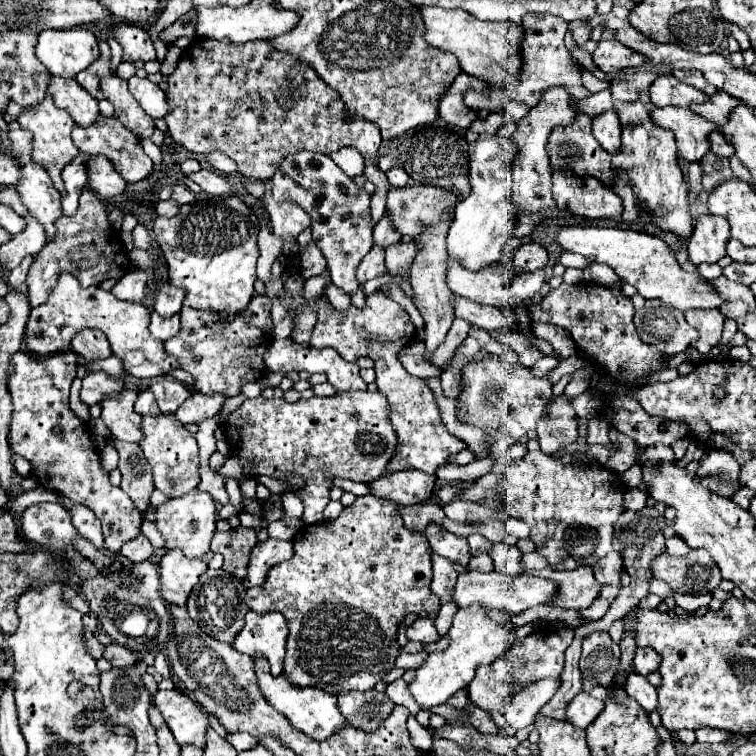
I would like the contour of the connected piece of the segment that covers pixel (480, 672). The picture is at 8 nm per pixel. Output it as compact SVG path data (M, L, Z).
M538 629L522 639L516 639L512 647L508 647L508 651L504 651L504 655L496 659L492 665L478 667L468 685L470 701L489 713L500 729L506 727L506 721L502 717L502 703L530 683L536 683L544 677L558 679L564 667L564 651L572 643L572 639L574 639L574 631L568 631L568 629L560 629L560 631Z

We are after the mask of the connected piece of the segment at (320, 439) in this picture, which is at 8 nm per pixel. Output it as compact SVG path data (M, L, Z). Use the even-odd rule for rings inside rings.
M344 391L334 397L312 397L308 401L296 401L288 403L284 399L272 397L256 397L248 399L232 411L224 421L222 421L222 431L226 435L226 441L230 445L230 455L240 457L250 461L246 465L246 475L260 477L268 475L274 479L286 479L292 475L298 475L304 479L304 485L296 489L294 493L302 499L304 503L304 523L318 523L322 521L322 511L324 505L328 503L328 491L332 489L330 479L326 477L326 469L332 469L332 473L340 479L358 479L360 483L372 483L380 475L384 475L386 465L390 463L394 449L396 449L396 433L390 425L390 407L386 403L386 397L380 393L370 393L370 391Z

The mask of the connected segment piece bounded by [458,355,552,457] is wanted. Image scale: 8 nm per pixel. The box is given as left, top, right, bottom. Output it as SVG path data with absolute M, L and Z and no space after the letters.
M500 355L486 357L484 361L480 359L478 363L468 363L462 369L462 385L464 387L458 393L458 403L462 409L466 409L462 423L484 431L484 451L488 451L488 457L494 457L494 453L490 453L494 433L500 431L506 421L514 419L524 429L536 429L536 421L544 419L544 407L550 401L548 395L552 395L552 383L548 377L536 377L530 369L522 367L520 363L512 365Z

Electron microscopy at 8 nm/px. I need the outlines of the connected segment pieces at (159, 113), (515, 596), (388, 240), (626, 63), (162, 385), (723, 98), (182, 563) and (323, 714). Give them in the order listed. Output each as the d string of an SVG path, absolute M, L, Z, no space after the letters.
M130 77L128 87L130 87L130 93L136 97L136 101L142 105L142 109L152 119L162 119L170 111L166 93L156 83L142 77Z
M468 571L458 577L454 599L456 599L458 607L468 607L472 603L480 603L486 609L506 609L510 613L522 613L534 605L550 605L554 601L556 591L558 591L558 585L544 577L522 575L516 579L508 579L506 575L500 575L498 571L490 571L490 573Z
M386 211L384 217L376 223L374 227L374 243L380 245L380 247L388 247L392 243L398 243L400 241L400 233L396 231L396 227L392 225L390 221L390 213Z
M612 31L602 33L598 47L592 53L592 61L606 75L614 75L628 67L644 65L644 59L640 59L640 55L636 55L636 51L628 51L628 47L624 47L624 43L620 43L616 39L616 35L612 35Z
M160 377L150 381L148 389L154 393L162 413L174 413L191 396L188 387L170 377Z
M716 91L706 103L692 103L690 109L694 113L700 113L704 119L712 119L714 123L724 125L724 119L728 119L728 111L732 111L732 107L736 107L736 99L732 99L728 93L724 91Z
M166 551L160 559L160 591L166 603L186 605L192 587L208 567L200 559L188 559L182 551Z
M254 655L252 657L254 661L254 671L256 671L256 677L258 677L258 687L264 695L264 699L274 707L278 709L282 715L286 715L292 725L300 731L304 731L308 737L312 739L328 739L338 727L344 725L344 717L342 713L338 711L338 705L336 705L336 697L332 693L326 693L318 687L296 687L292 685L284 675L278 675L276 679L270 675L270 669L268 669L268 661L262 657L262 655Z

